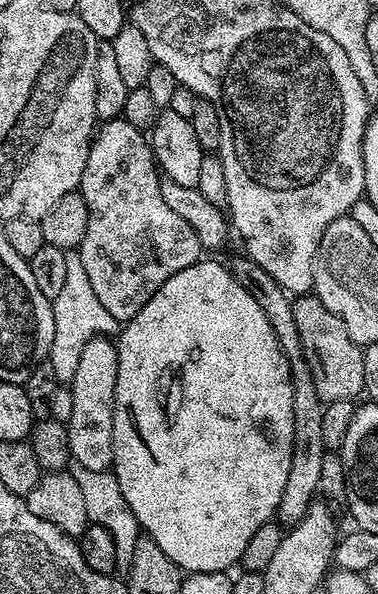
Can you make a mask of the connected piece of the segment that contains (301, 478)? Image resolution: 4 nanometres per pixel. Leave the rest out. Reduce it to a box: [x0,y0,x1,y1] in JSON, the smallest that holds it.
[227,253,327,525]

